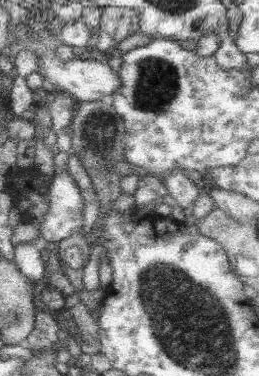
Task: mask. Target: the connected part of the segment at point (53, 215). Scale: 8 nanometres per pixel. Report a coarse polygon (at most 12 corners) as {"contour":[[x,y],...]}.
{"contour":[[67,169],[55,174],[38,231],[58,244],[84,222],[84,200]]}

